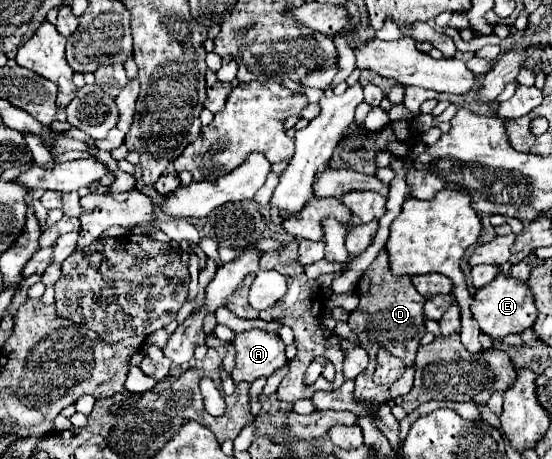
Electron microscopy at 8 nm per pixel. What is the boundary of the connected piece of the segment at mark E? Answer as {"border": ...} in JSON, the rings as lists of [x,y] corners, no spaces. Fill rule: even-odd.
{"border":[[[500,272],[490,284],[476,290],[474,302],[472,302],[472,316],[480,324],[480,330],[496,340],[500,340],[508,334],[520,334],[526,328],[530,328],[536,320],[534,296],[524,282],[514,280],[514,278]]]}

